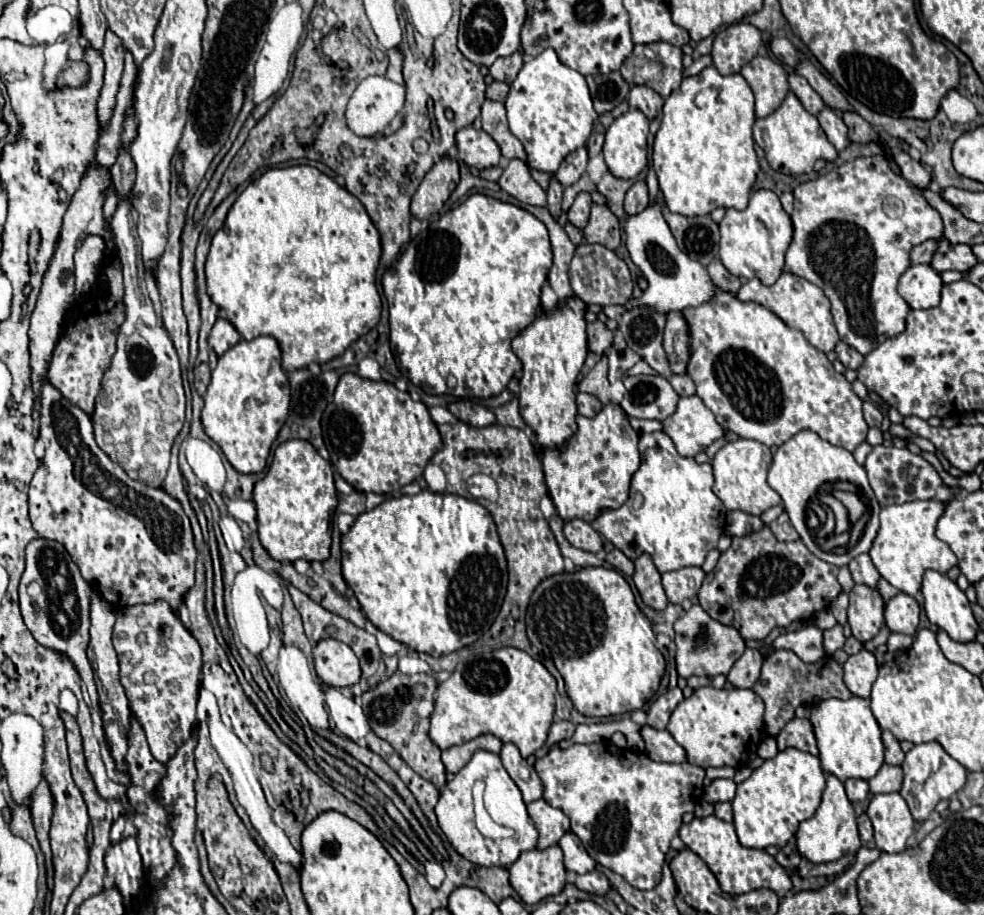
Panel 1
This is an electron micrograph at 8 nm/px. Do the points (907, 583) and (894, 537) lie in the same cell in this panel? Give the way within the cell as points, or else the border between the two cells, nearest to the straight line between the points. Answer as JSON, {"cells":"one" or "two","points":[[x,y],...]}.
{"cells":"one","points":[[898,555]]}

